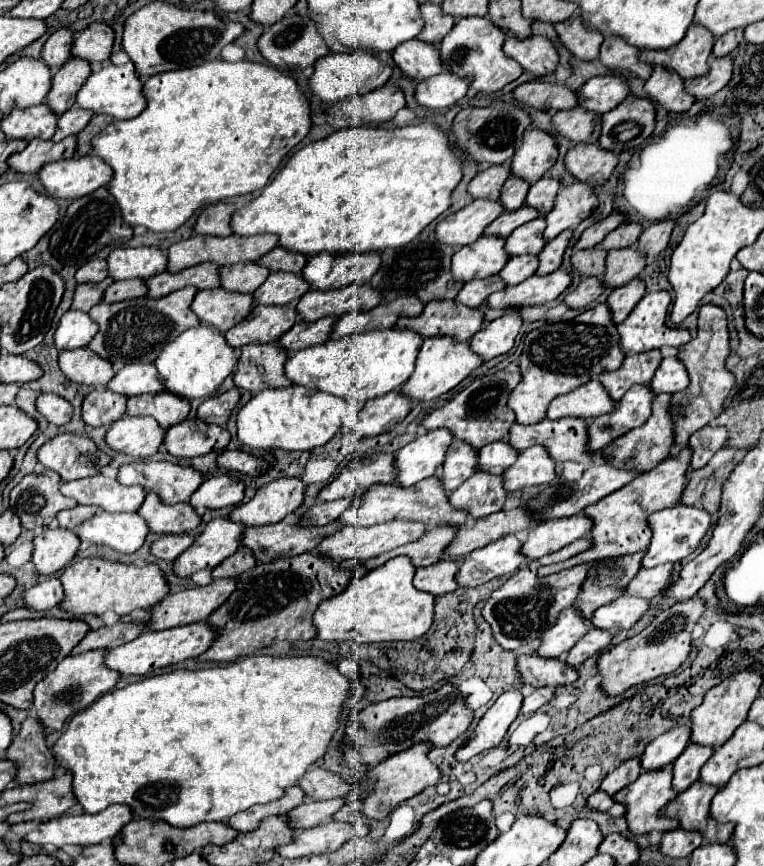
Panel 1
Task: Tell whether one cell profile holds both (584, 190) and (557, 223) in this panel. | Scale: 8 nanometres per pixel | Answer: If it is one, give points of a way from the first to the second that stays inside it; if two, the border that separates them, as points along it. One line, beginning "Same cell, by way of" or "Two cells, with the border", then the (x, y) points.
Same cell, by way of (574, 200), (569, 214), (559, 224)

